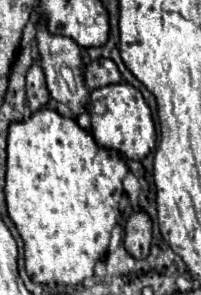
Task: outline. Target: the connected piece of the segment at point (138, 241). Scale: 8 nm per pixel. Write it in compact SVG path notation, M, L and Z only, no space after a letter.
M136 210L130 214L126 222L126 234L124 234L124 246L134 258L146 258L150 252L150 240L152 240L152 220L144 210Z

